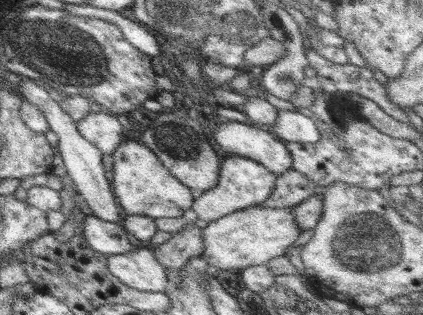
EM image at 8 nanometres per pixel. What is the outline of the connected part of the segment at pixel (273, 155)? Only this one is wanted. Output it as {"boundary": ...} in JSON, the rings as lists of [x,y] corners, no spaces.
{"boundary":[[[228,121],[213,130],[214,142],[228,155],[246,157],[261,164],[276,177],[291,168],[291,158],[285,143],[266,129]]]}

